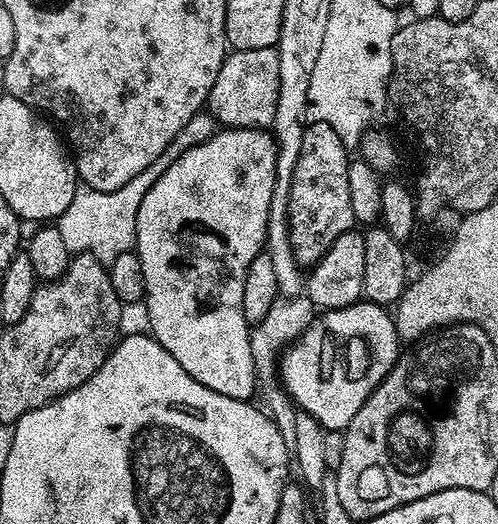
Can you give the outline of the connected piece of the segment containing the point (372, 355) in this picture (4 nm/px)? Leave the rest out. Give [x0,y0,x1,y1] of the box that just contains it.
[282,301,402,433]

